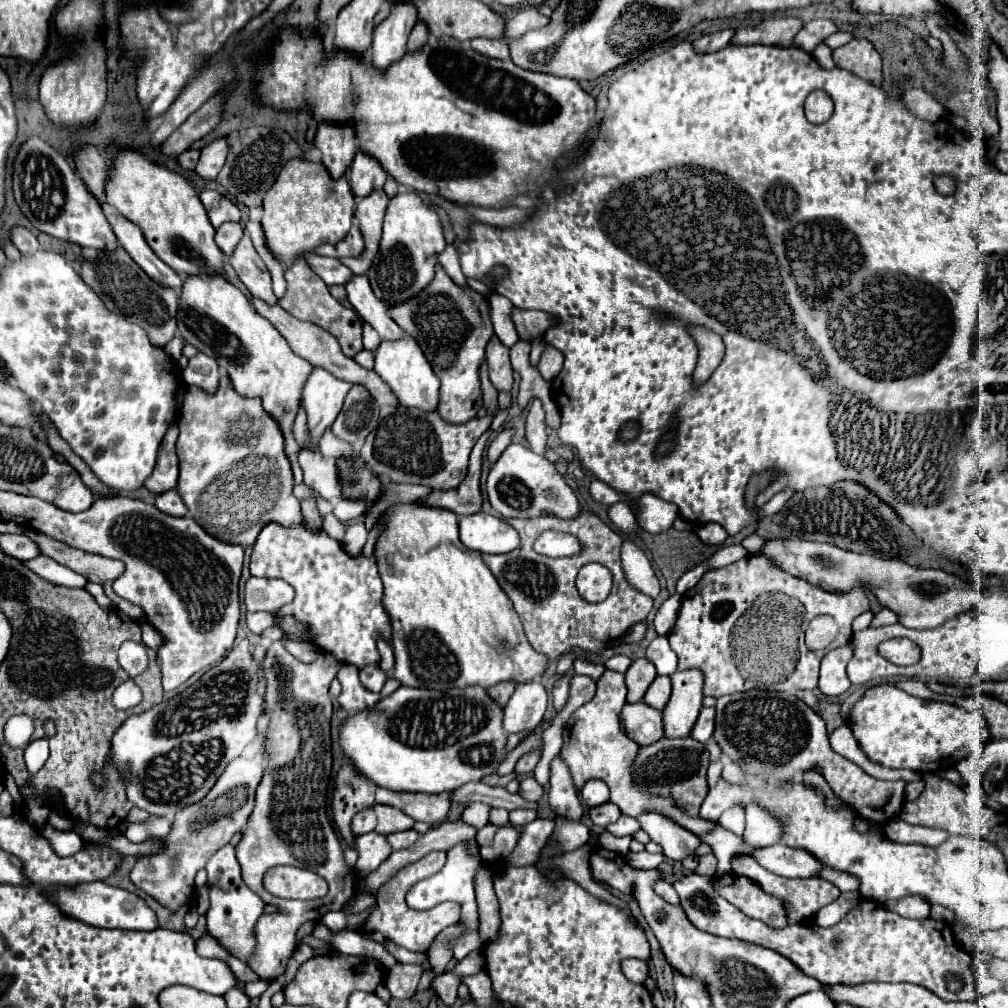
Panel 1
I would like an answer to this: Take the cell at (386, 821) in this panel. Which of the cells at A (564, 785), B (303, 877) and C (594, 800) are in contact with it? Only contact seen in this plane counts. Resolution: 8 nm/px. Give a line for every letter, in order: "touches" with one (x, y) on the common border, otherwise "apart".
A: apart
B: apart
C: apart

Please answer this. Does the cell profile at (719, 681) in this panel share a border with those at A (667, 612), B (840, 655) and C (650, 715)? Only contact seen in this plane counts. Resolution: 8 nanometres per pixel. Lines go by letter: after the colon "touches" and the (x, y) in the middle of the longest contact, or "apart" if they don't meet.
A: touches (676, 616)
B: touches (836, 647)
C: apart

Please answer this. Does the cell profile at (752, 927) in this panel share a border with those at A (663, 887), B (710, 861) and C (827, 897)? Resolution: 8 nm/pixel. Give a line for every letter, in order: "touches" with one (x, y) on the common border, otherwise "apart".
A: touches (677, 894)
B: touches (702, 875)
C: touches (800, 922)

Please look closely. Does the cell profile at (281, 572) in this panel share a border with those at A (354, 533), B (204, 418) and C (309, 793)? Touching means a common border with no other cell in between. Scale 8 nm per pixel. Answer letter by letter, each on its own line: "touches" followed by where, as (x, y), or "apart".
A: touches (347, 552)
B: touches (276, 523)
C: touches (333, 656)

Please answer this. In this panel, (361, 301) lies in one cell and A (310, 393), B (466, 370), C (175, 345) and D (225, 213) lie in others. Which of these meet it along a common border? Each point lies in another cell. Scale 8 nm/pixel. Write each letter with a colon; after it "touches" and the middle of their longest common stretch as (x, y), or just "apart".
A: apart
B: touches (394, 320)
C: apart
D: apart

